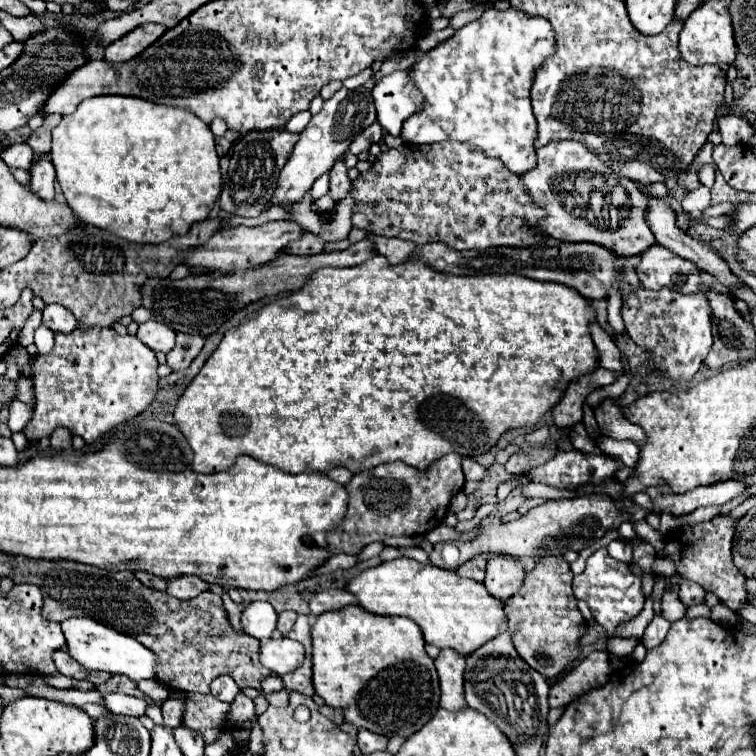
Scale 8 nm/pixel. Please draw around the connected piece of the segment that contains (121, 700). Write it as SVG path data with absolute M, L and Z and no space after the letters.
M106 694L106 708L114 714L124 714L124 716L144 716L148 702L144 698L136 698L136 696L126 696L126 694Z

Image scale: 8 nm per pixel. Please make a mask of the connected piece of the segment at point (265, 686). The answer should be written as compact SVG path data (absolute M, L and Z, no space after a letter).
M272 674L272 676L266 676L266 680L262 682L262 692L268 694L268 692L276 692L276 690L282 690L284 688L284 682L280 676Z

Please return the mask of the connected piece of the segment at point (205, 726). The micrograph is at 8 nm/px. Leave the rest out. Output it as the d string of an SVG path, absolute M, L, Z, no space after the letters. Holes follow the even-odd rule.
M192 694L186 700L184 724L190 730L200 732L204 736L206 744L210 744L222 734L221 728L228 729L226 724L228 710L230 710L230 704L224 704L210 694L206 694L206 696ZM223 724L224 726L221 726Z

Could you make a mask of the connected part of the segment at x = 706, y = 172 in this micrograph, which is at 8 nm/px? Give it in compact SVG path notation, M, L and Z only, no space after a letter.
M704 165L700 168L698 177L702 185L711 188L715 182L715 167L712 165Z

